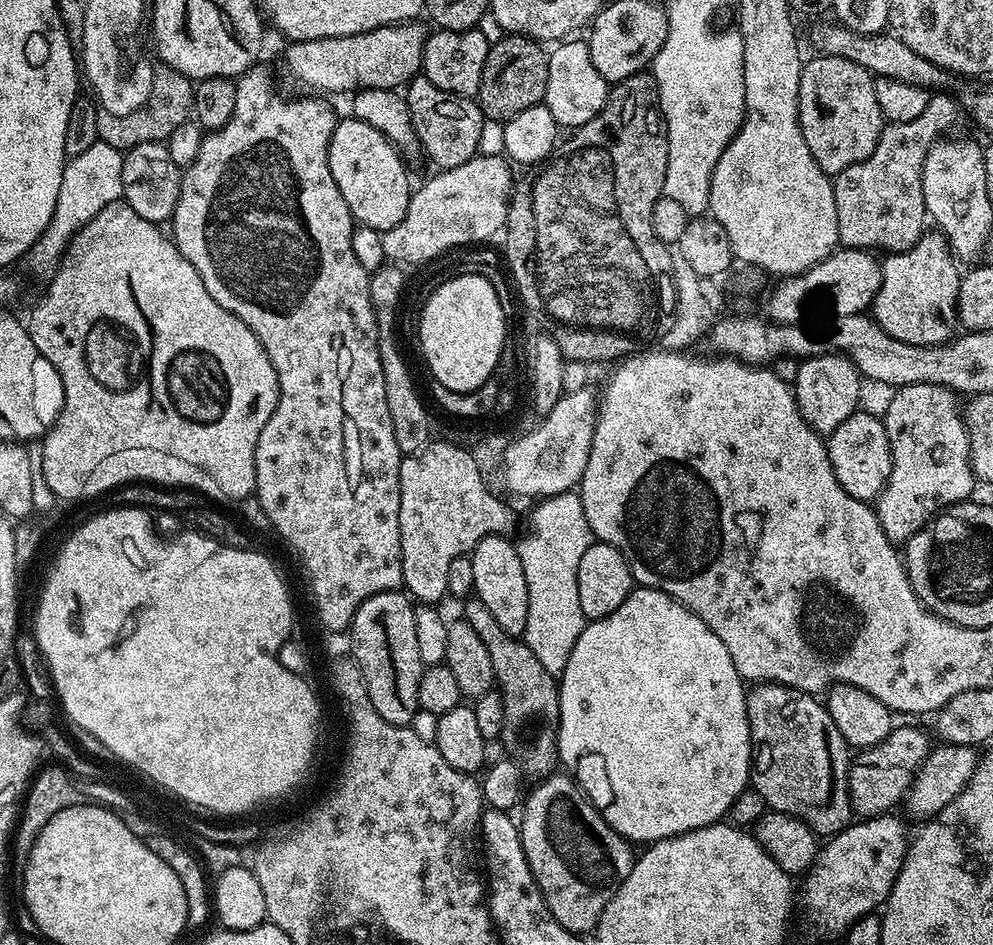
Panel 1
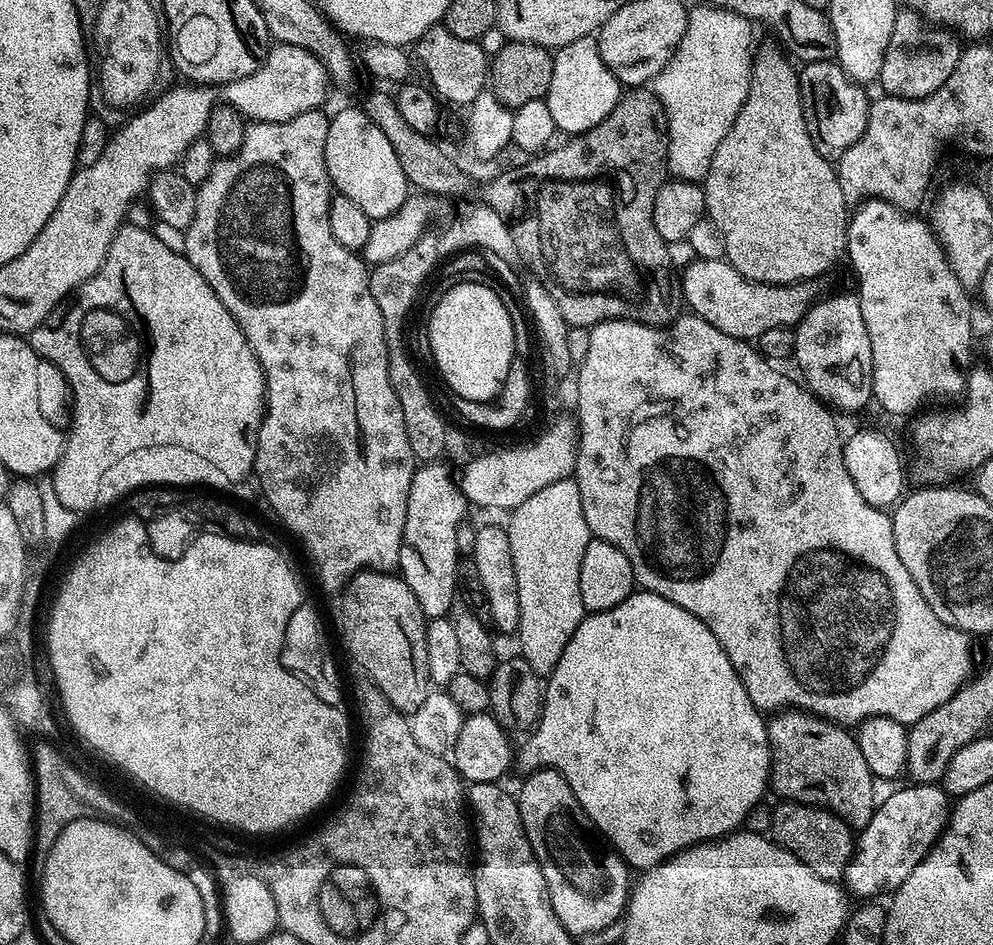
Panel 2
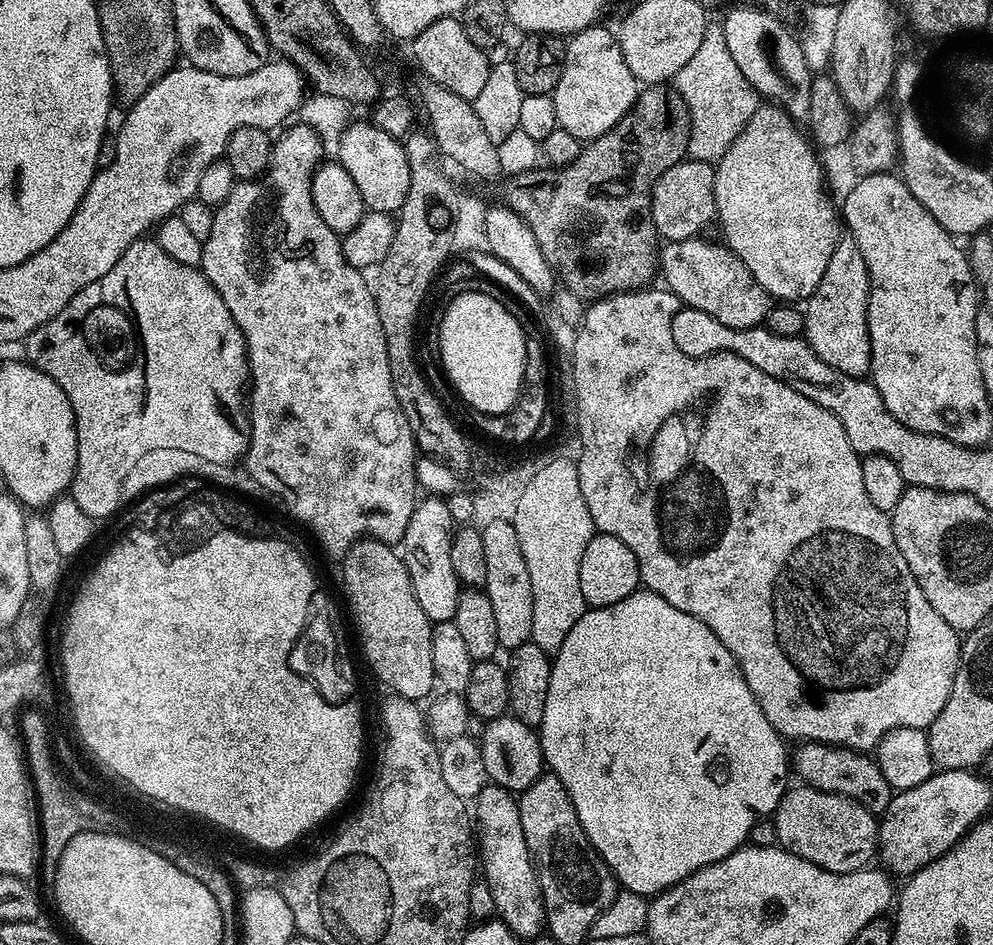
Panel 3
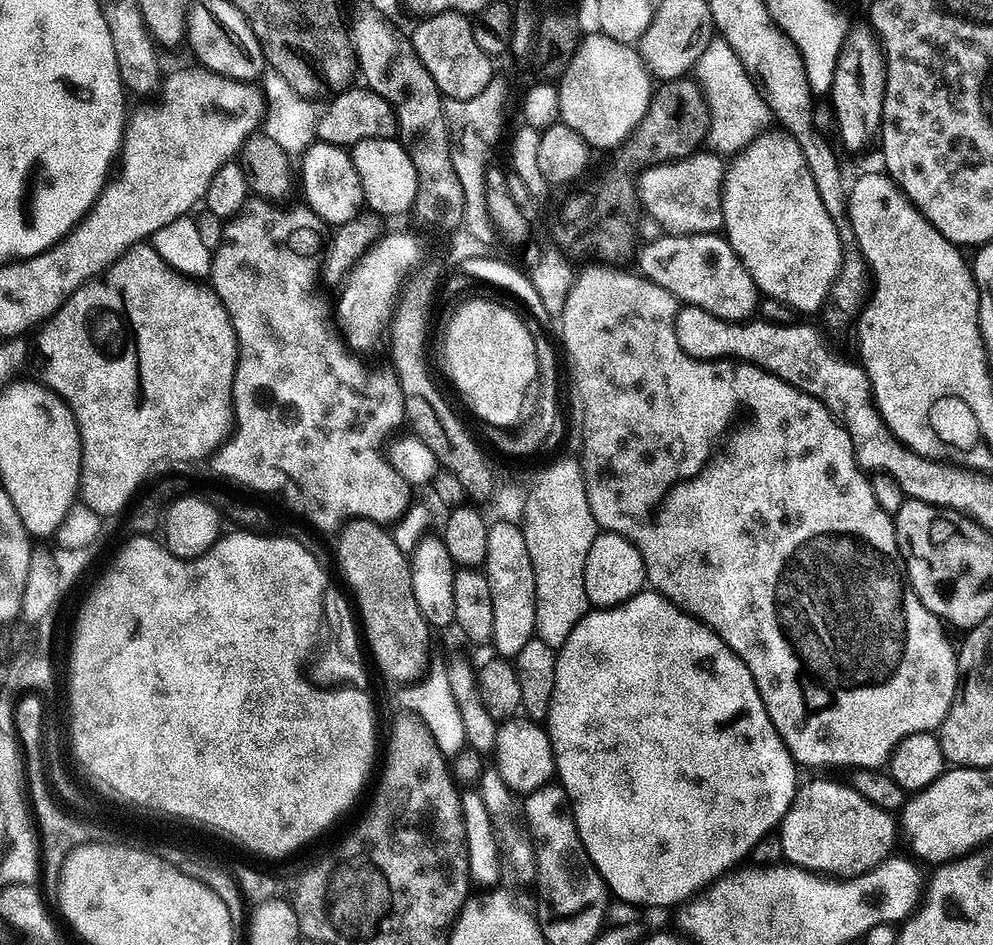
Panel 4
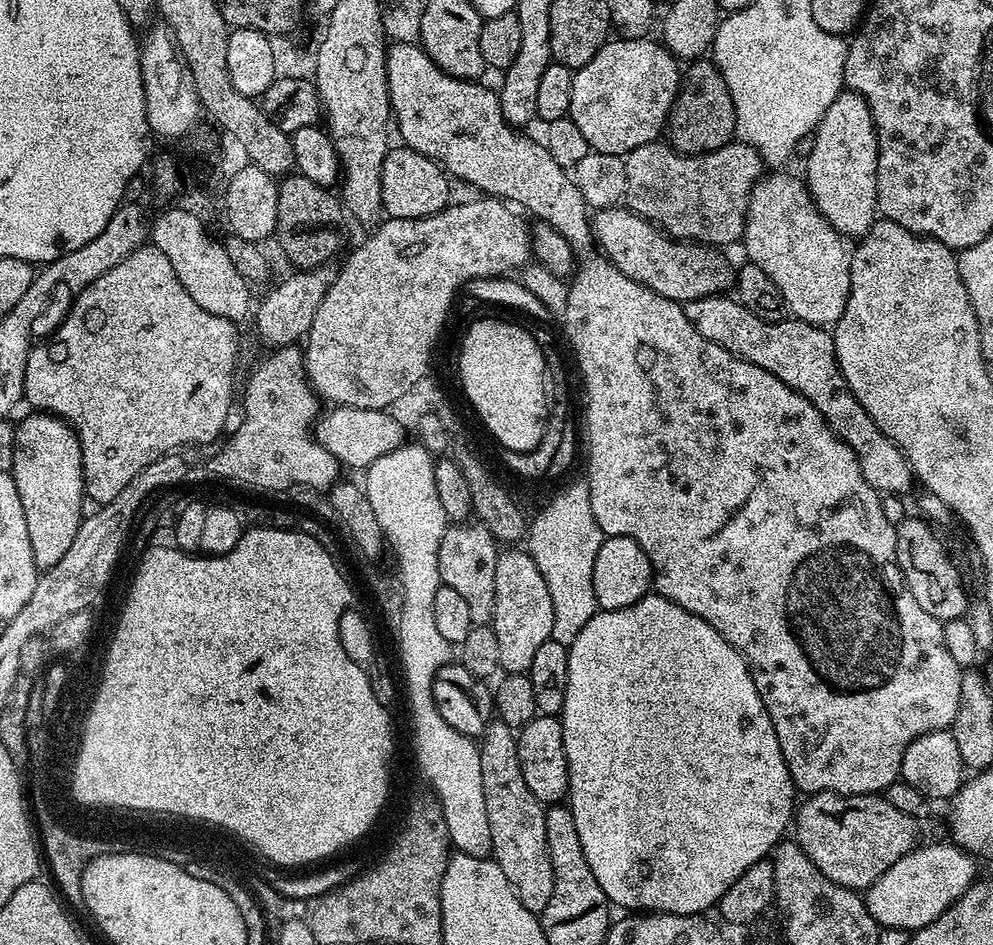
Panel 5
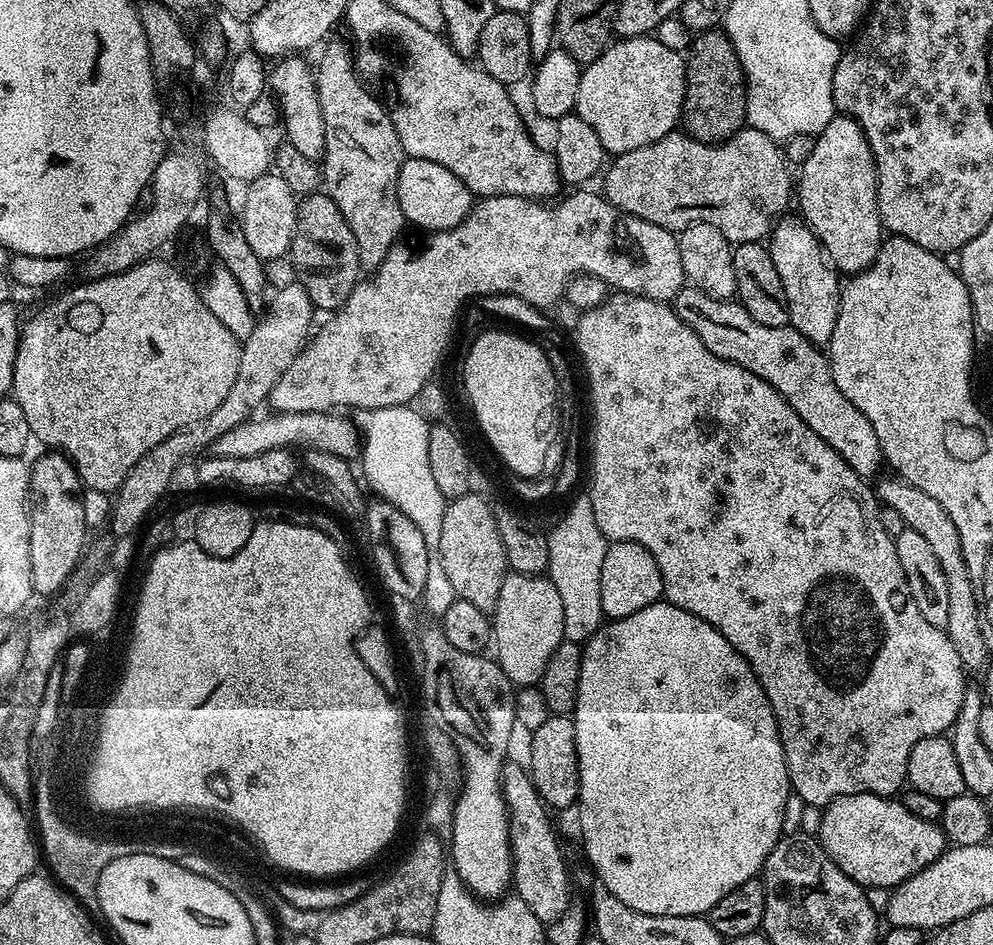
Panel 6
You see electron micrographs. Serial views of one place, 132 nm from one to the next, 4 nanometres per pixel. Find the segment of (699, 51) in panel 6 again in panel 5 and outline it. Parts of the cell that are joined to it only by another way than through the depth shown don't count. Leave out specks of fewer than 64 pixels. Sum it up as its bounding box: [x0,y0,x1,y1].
[666,58,736,156]

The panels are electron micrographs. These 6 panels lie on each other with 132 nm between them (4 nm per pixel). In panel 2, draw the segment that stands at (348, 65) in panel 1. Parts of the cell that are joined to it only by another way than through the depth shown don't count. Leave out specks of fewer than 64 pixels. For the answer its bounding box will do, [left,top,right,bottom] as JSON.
[226,43,329,122]

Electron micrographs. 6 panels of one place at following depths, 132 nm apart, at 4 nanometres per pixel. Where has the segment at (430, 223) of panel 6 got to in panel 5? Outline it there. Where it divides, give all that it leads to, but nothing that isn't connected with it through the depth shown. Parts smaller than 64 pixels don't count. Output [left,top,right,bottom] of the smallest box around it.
[380,146,450,220]

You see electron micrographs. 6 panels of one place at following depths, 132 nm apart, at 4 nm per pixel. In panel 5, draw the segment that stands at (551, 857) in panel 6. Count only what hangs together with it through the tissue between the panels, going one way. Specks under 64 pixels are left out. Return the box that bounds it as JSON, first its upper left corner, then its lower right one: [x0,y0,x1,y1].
[478,722,554,914]

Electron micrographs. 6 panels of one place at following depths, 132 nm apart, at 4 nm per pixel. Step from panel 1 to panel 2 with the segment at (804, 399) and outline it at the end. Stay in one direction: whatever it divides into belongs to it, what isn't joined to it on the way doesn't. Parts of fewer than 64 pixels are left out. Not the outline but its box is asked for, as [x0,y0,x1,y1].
[793,294,873,410]

